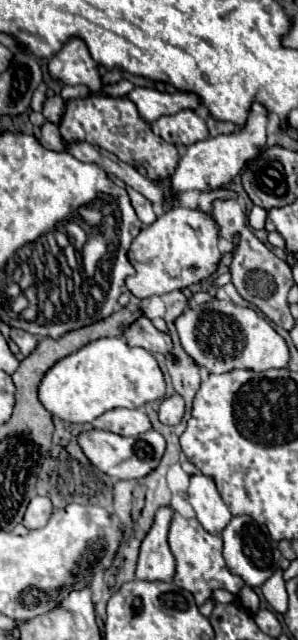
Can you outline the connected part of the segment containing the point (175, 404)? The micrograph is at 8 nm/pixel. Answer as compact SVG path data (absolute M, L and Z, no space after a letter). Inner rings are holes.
M174 394L174 396L166 398L166 400L162 400L158 414L160 414L160 422L162 422L162 424L176 426L176 424L182 420L182 416L184 416L184 402L182 402L182 396Z

